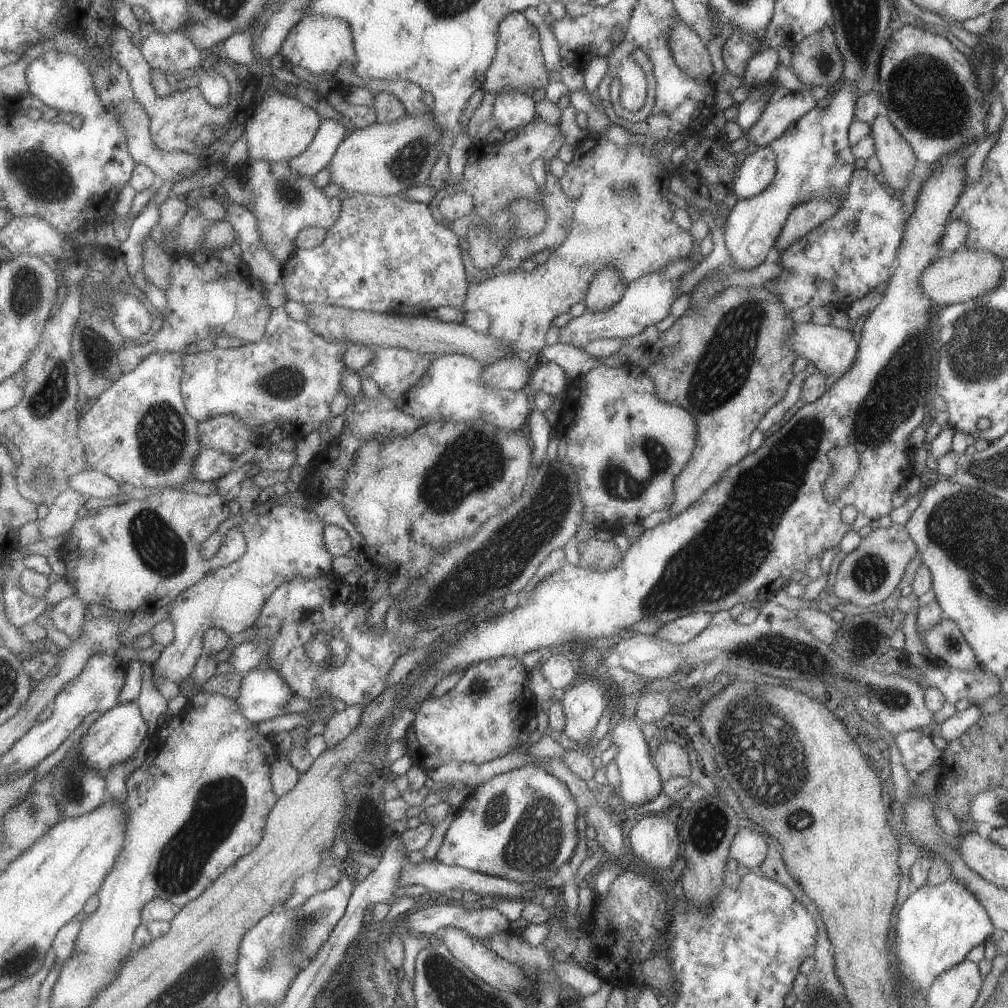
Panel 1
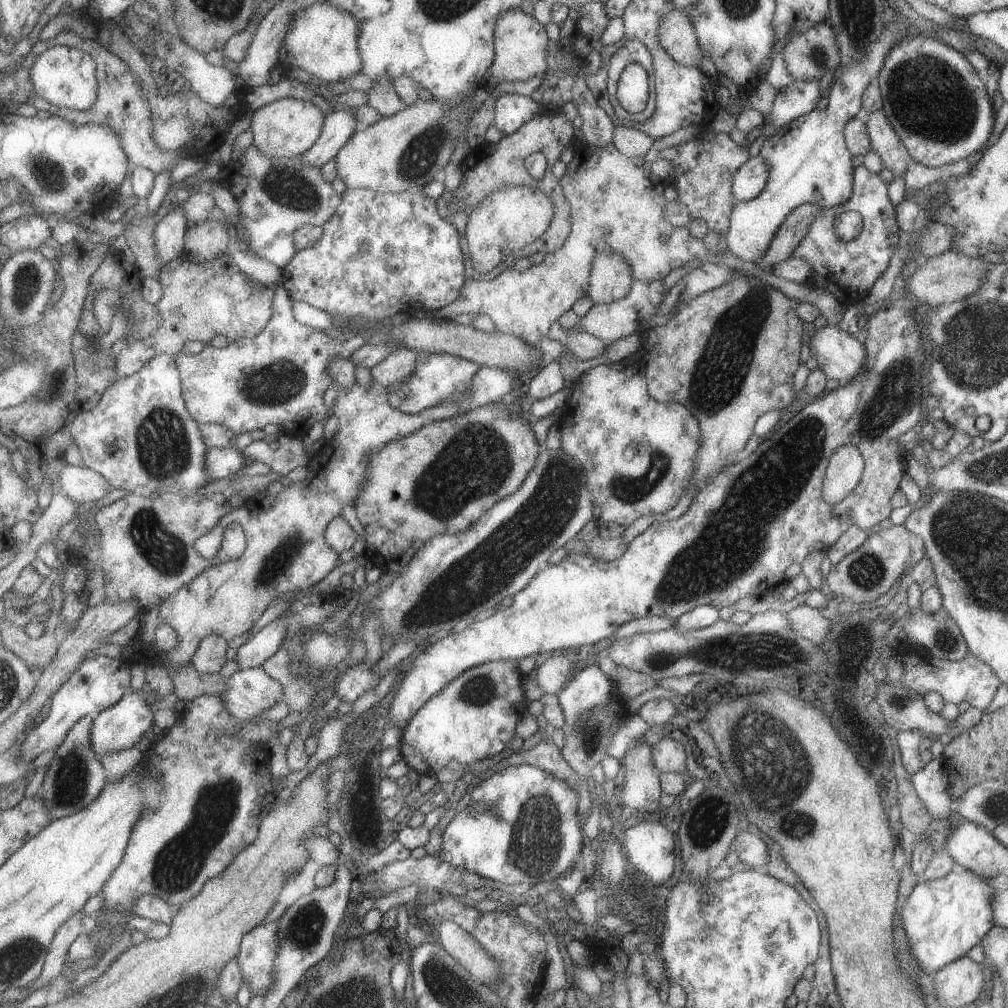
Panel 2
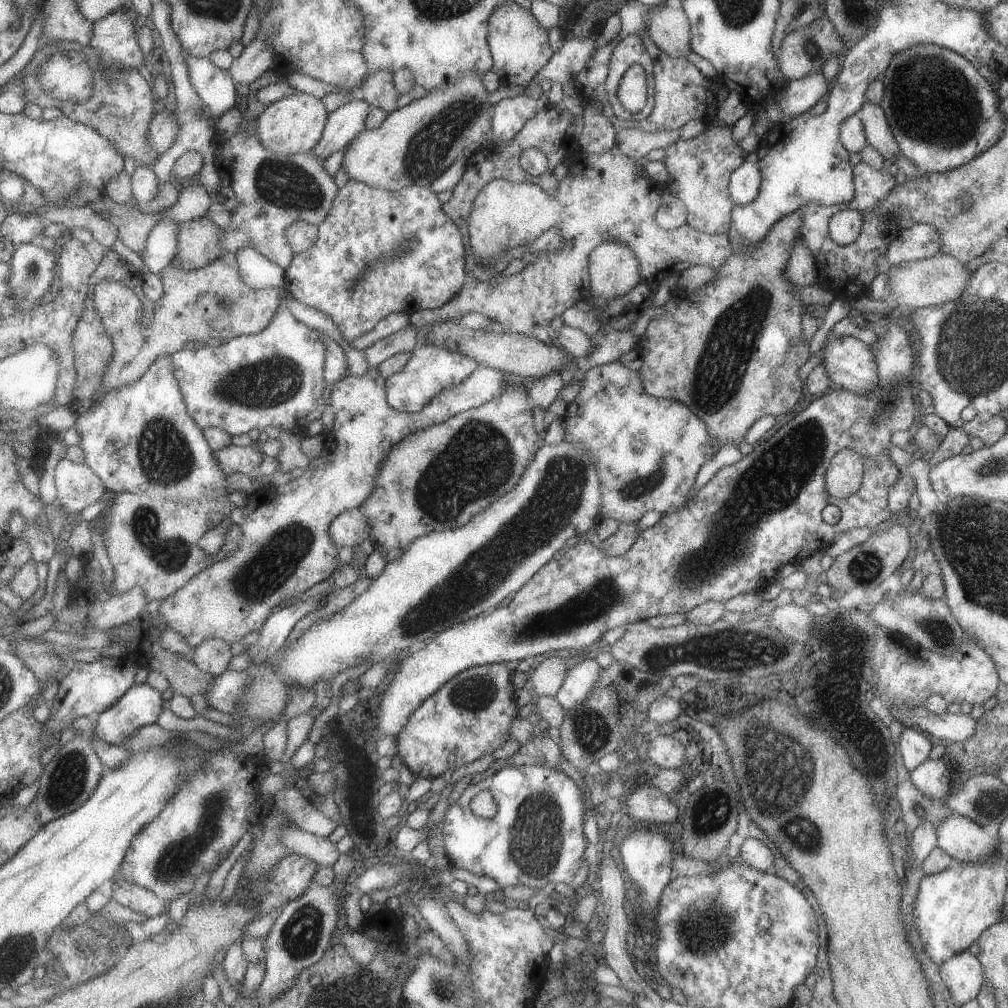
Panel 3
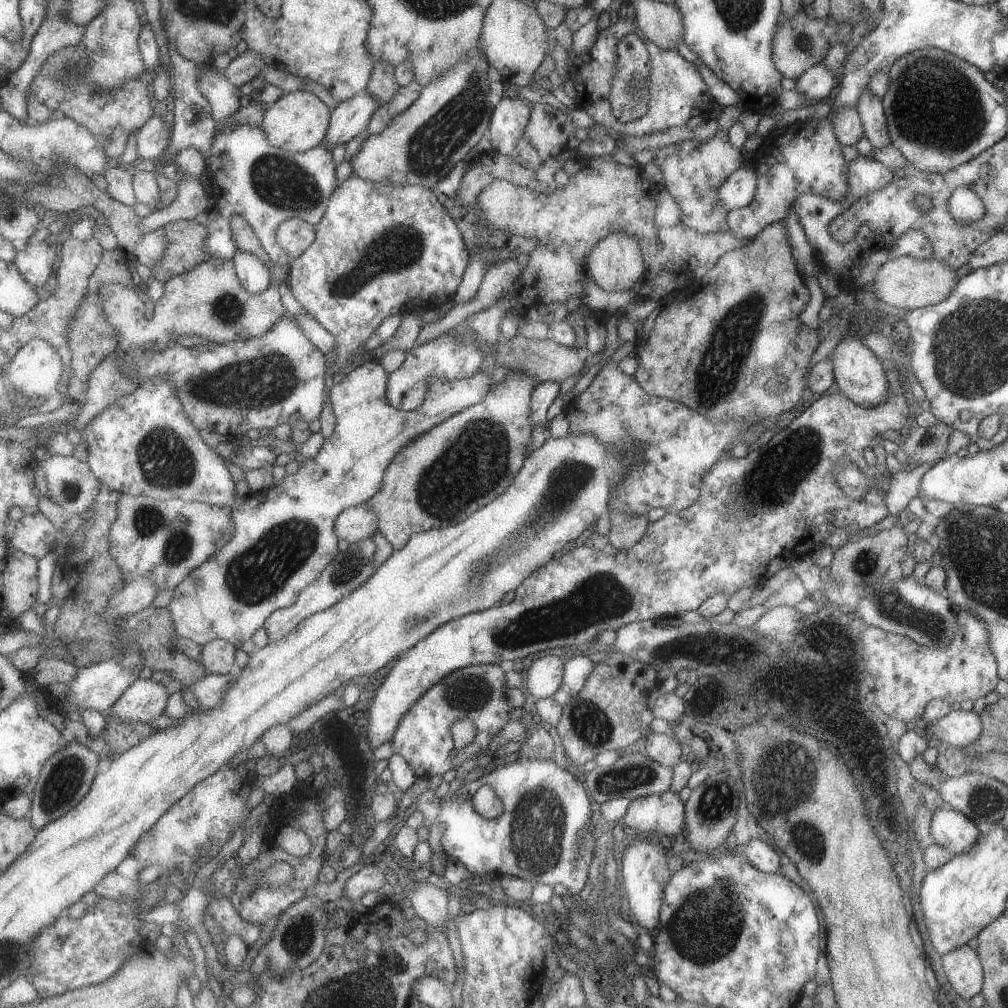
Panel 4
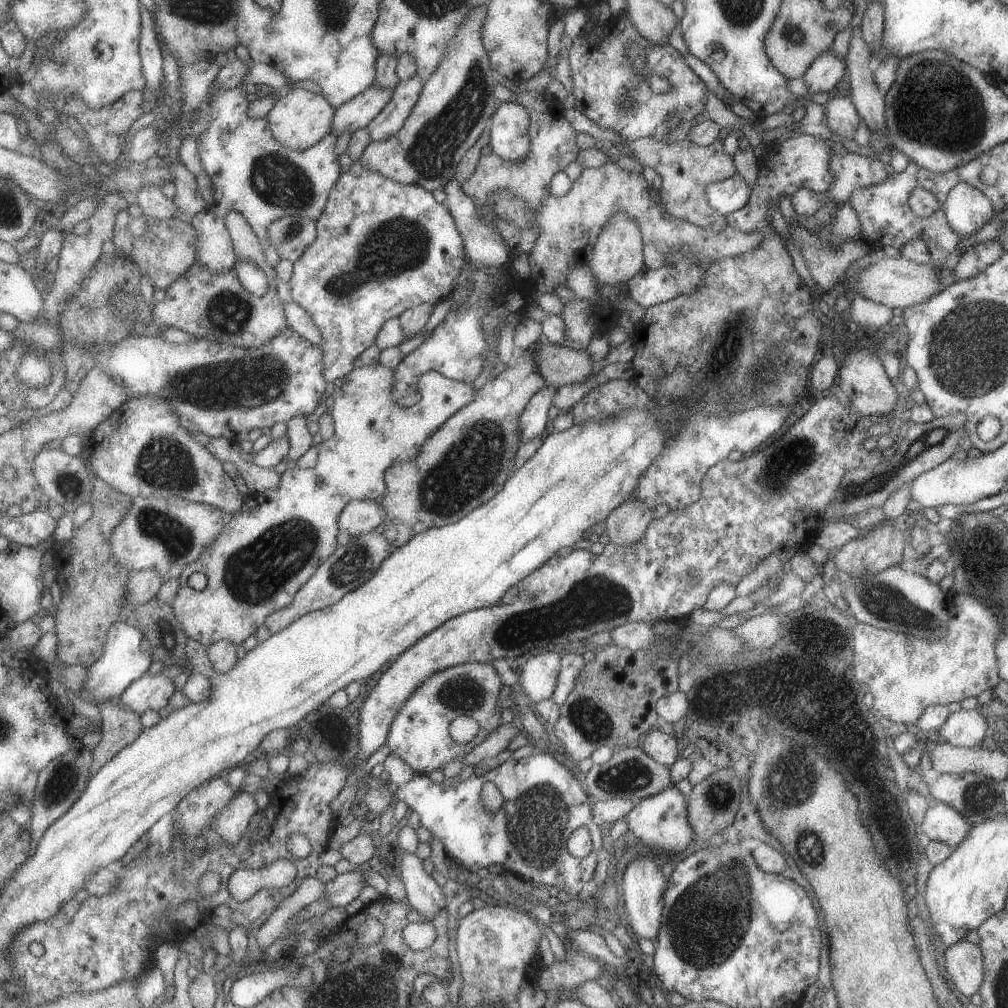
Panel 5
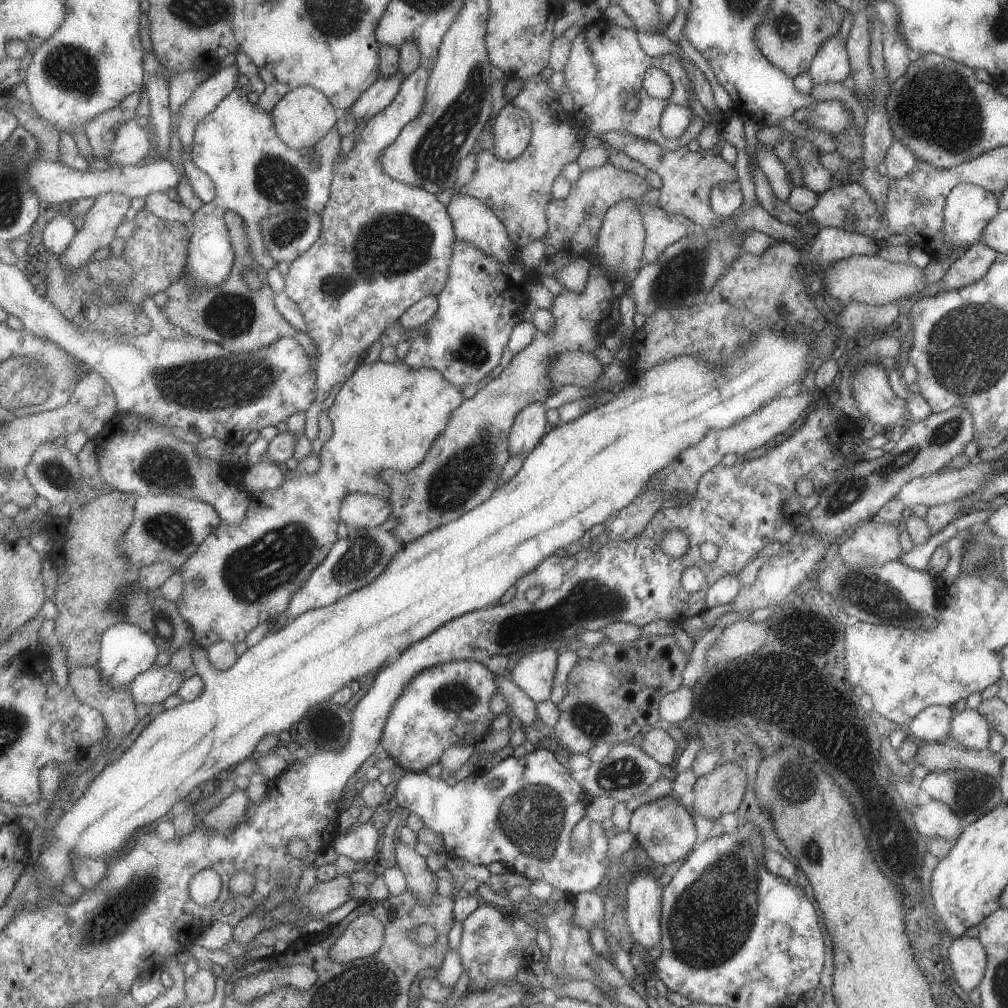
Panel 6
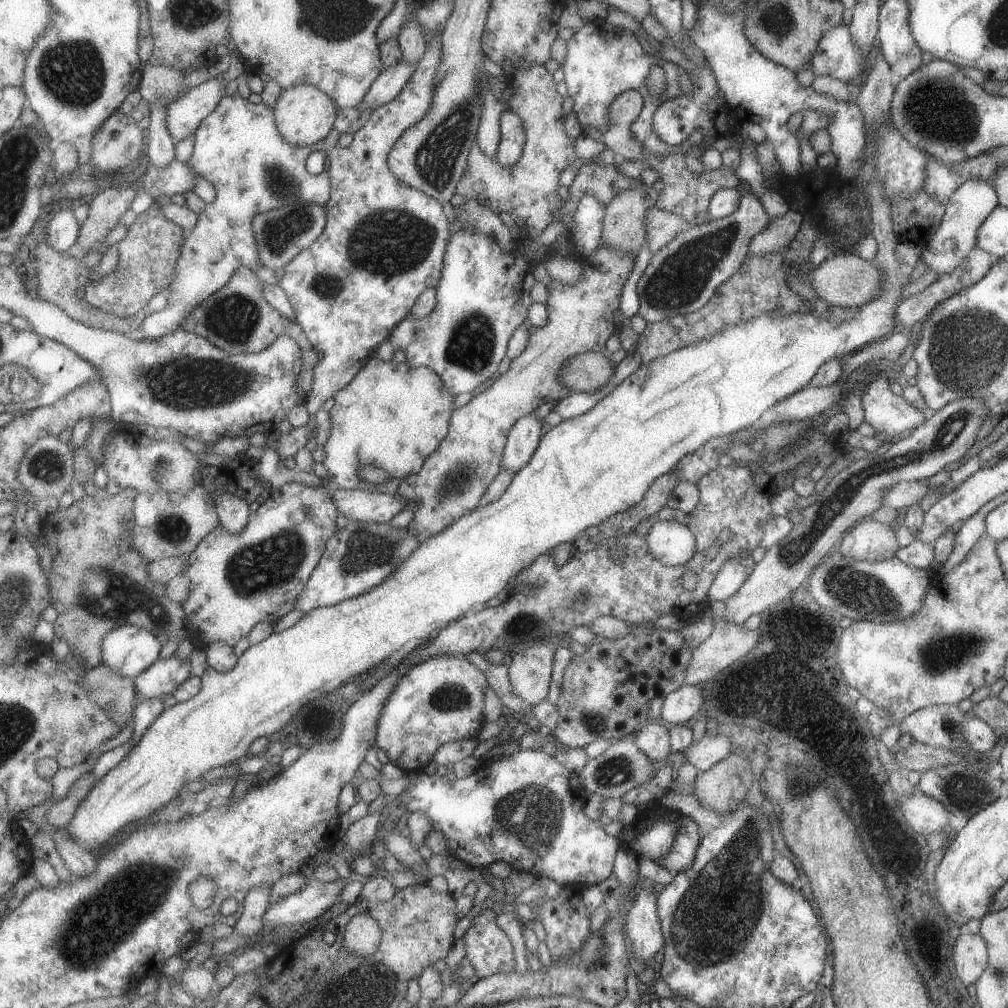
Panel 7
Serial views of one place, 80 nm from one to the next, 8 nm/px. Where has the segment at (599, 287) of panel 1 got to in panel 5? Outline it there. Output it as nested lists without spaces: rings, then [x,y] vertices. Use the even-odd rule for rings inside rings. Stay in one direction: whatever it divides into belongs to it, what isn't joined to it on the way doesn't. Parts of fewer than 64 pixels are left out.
[[[618,212],[608,218],[586,262],[597,282],[609,286],[625,286],[628,280],[644,269],[642,248],[642,236],[636,222],[633,222],[626,213]]]

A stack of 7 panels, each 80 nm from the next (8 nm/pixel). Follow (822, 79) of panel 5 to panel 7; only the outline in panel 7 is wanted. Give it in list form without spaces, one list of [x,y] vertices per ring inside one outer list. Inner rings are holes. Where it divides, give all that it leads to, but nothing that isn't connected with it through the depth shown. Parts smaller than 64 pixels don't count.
[[[843,24],[823,34],[810,61],[814,76],[830,76],[846,83],[868,65],[868,59],[853,46],[849,29]]]

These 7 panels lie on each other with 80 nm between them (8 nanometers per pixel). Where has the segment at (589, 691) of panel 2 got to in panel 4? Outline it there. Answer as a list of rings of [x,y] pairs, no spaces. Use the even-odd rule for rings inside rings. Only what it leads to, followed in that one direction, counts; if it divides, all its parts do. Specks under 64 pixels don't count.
[[[574,656],[564,664],[564,673],[559,688],[552,694],[558,705],[565,705],[582,689],[593,670],[594,663],[586,656]]]

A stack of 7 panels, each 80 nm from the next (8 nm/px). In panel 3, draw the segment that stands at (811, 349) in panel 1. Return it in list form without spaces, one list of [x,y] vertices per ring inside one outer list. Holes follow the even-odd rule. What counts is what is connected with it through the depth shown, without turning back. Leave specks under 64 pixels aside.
[[[851,336],[829,337],[820,351],[822,367],[836,388],[865,394],[876,387],[876,362],[863,341]]]

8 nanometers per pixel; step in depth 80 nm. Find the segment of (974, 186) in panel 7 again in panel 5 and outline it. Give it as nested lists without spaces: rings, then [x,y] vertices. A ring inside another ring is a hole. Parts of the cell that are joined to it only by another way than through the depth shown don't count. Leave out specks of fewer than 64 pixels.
[[[957,183],[949,190],[941,212],[955,232],[967,236],[977,232],[997,214],[990,200],[967,183]]]

